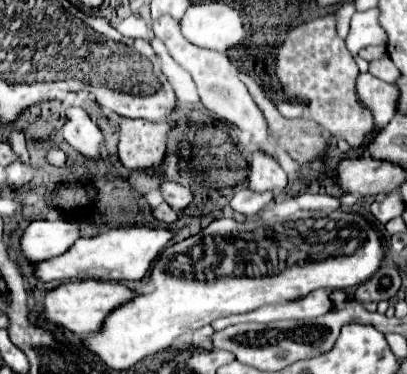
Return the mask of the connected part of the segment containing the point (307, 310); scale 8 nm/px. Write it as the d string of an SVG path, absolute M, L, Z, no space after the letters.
M315 289L307 297L293 301L289 305L273 305L273 307L263 307L259 311L243 313L243 315L229 315L215 319L211 327L215 331L233 325L233 323L243 323L243 321L255 321L255 323L269 323L269 321L279 321L279 319L299 319L309 321L319 315L325 315L333 309L333 303L327 295L327 289Z

